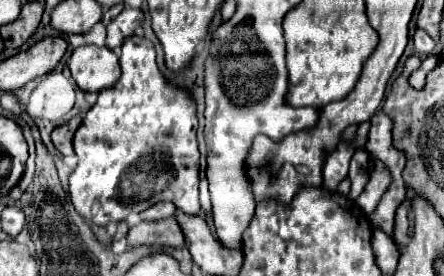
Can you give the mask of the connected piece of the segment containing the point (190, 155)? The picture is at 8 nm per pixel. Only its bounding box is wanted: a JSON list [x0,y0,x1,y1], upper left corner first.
[70,36,198,226]

